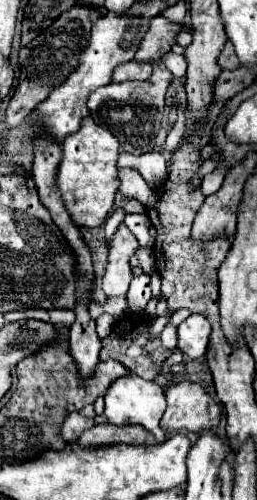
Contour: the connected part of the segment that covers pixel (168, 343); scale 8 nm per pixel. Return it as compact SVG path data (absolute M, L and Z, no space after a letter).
M166 325L162 335L160 335L160 341L162 341L162 345L166 349L170 349L170 351L176 349L176 327L174 325Z

